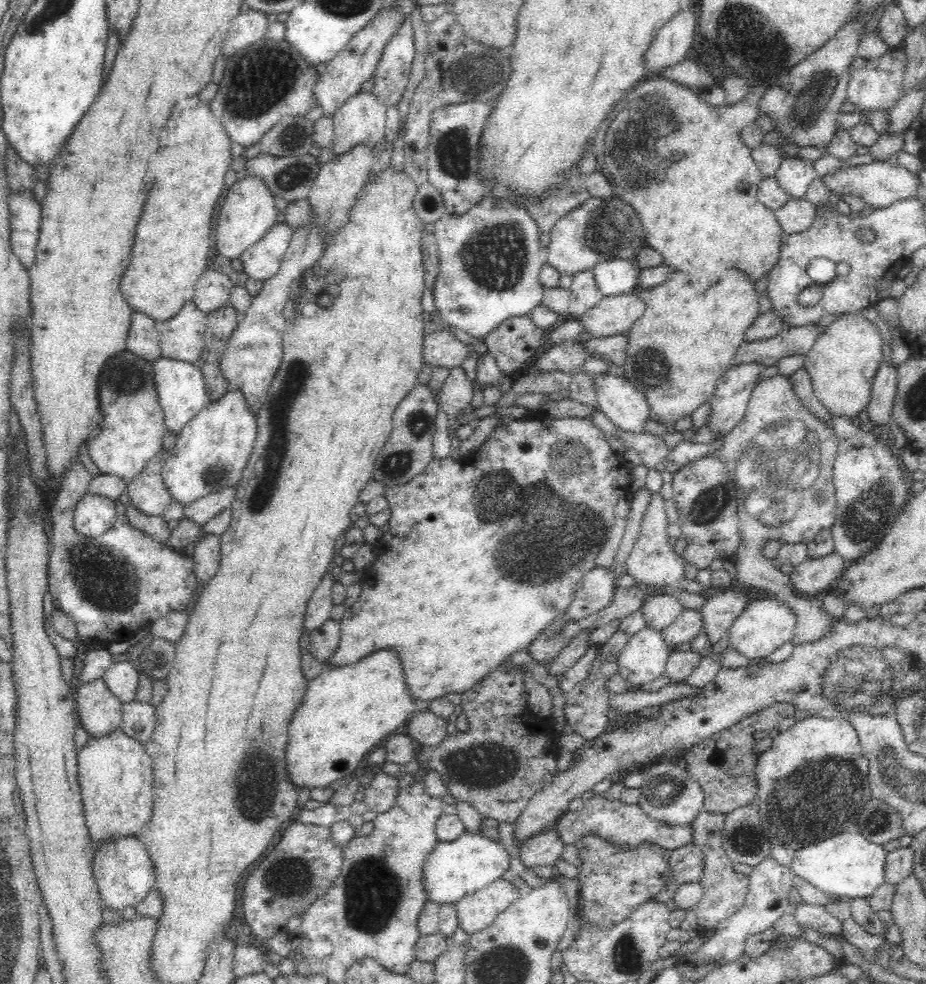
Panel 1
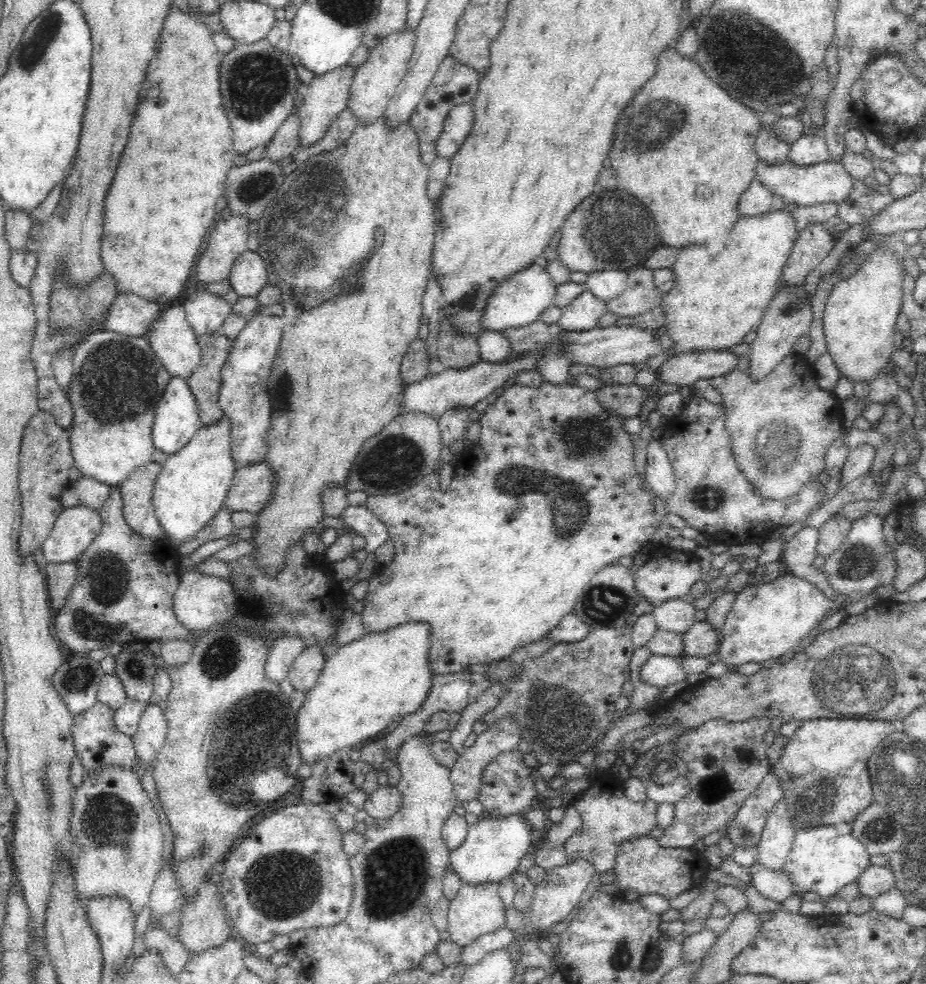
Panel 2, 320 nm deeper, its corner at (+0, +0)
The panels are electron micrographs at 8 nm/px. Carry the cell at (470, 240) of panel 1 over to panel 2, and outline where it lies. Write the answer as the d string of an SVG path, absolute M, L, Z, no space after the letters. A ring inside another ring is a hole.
M530 265L527 269L513 274L500 283L488 299L481 326L484 330L504 330L510 327L526 326L537 321L539 316L553 304L557 284L540 265Z

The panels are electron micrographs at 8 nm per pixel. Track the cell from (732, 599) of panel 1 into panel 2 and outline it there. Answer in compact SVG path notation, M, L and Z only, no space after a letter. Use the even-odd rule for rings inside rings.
M694 621L690 628L682 633L681 656L708 657L717 652L719 636L708 621Z

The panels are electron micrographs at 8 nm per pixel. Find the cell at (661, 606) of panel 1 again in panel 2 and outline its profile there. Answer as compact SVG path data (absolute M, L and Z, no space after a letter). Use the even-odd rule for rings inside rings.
M675 598L654 606L652 613L659 629L682 634L694 624L695 612L691 599Z

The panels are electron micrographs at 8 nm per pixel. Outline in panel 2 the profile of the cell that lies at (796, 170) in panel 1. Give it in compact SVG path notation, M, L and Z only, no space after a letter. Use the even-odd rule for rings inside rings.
M823 134L802 135L790 145L789 159L798 166L828 161L828 147Z

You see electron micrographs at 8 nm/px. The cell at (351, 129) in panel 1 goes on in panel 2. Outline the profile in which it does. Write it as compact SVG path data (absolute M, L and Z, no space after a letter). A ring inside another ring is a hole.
M407 26L400 32L392 32L382 38L379 44L370 48L366 62L355 70L352 80L350 98L347 107L364 124L374 122L385 114L386 107L395 93L396 87L404 79L408 70L407 64L411 61L415 49L416 28Z

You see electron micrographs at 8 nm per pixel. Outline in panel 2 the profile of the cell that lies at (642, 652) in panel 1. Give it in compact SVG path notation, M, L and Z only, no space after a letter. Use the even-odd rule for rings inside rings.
M650 655L641 666L641 679L661 690L682 681L698 681L698 677L691 676L683 669L679 658L660 655Z

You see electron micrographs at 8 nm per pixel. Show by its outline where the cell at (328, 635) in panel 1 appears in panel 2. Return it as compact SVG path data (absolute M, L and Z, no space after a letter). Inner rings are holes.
M314 645L305 648L290 666L287 678L293 688L306 696L316 684L325 660L322 649Z

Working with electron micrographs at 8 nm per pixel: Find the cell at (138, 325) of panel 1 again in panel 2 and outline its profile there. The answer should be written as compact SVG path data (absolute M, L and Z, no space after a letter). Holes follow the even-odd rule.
M119 292L104 316L102 328L126 336L142 337L160 314L157 302L134 293Z

